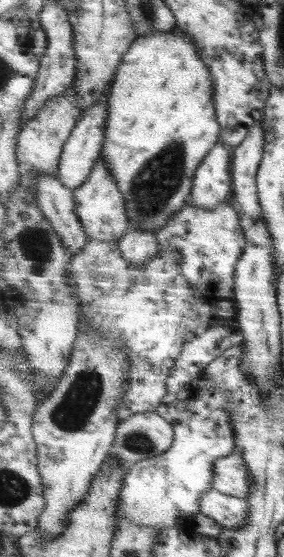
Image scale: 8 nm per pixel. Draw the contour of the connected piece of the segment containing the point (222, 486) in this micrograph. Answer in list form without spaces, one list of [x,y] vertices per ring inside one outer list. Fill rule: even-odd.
[[[234,453],[217,462],[214,489],[247,499],[254,485],[255,478],[241,454]]]

